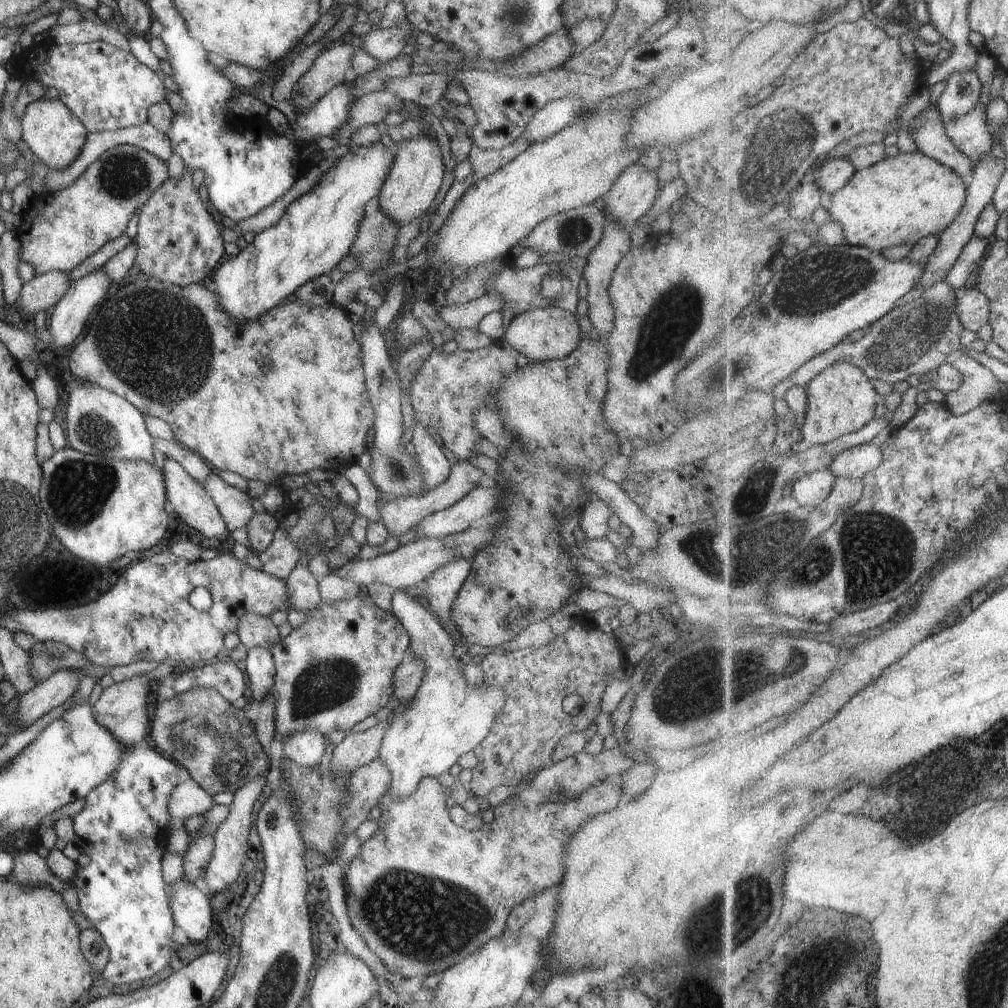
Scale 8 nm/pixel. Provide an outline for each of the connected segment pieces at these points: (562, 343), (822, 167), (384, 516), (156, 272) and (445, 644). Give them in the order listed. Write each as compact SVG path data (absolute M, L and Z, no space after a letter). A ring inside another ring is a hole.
M543 307L529 309L513 316L502 342L533 362L545 363L548 360L562 359L573 352L577 348L580 336L575 313L562 311L557 307Z
M846 158L827 159L811 170L807 180L815 182L822 192L833 196L853 178L856 171Z
M461 461L450 466L448 477L439 483L434 489L428 490L425 494L417 497L397 497L387 498L385 494L377 494L376 507L381 517L381 523L388 530L388 536L394 535L399 537L403 535L409 528L417 524L423 517L440 511L441 509L450 507L460 498L463 498L473 487L475 482L483 476L484 472L469 461Z
M183 170L178 175L169 174L163 183L159 184L148 201L140 206L138 225L135 237L136 253L134 264L139 267L139 272L172 285L184 287L193 283L206 283L212 272L223 261L223 241L220 235L221 225L213 221L203 202L197 195L197 189L191 183L191 173Z
M394 590L391 612L407 631L410 640L408 657L418 659L424 667L412 700L387 725L377 753L390 772L392 799L399 800L413 792L421 778L437 779L457 762L461 754L472 751L482 742L506 703L506 692L501 685L472 686L465 681L463 665L453 656L453 640L427 612L423 601L410 596L408 590Z

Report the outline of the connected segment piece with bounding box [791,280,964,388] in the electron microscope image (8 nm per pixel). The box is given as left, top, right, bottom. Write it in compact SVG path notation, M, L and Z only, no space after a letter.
M946 280L936 284L932 289L914 293L883 320L877 321L871 332L861 340L850 342L847 339L804 364L791 376L793 386L807 388L816 376L837 361L851 361L871 379L891 384L907 380L913 374L925 374L929 370L938 369L947 363L948 356L959 351L961 346L964 324L956 311L958 296Z

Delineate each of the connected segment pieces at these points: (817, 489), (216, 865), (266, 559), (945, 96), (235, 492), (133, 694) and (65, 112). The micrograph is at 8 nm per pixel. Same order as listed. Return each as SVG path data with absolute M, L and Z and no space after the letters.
M829 469L803 474L794 481L791 496L801 506L819 506L832 493L836 478Z
M265 775L254 776L251 780L245 781L243 786L240 786L233 795L233 800L228 806L227 816L216 826L216 829L212 832L214 840L214 849L203 869L203 875L201 876L198 885L202 892L207 896L227 888L229 884L235 882L235 878L239 876L239 870L243 866L243 860L245 860L245 852L247 852L248 844L248 832L253 826L253 819L251 817L251 810L253 810L253 804L255 800L259 798L263 786L265 786Z
M281 526L273 531L270 545L257 555L262 564L260 569L278 579L286 579L300 558L297 545L287 538L287 529Z
M969 69L965 72L953 73L948 77L936 108L947 121L961 118L978 107L982 99L981 90L983 84L975 71Z
M214 470L202 485L211 495L221 518L226 522L227 530L246 526L255 512L249 503L247 492L244 493L241 489L223 482Z
M144 674L127 678L104 688L99 698L90 705L93 718L112 732L116 739L125 746L135 746L143 742L150 726L150 704L154 699L156 683Z
M39 97L26 104L20 117L20 138L25 141L33 158L39 158L49 169L61 170L72 163L80 153L88 130L58 98Z

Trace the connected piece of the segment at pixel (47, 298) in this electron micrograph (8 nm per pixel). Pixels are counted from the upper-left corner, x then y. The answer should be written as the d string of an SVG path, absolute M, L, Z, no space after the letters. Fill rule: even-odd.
M49 271L42 275L33 275L33 278L21 285L19 294L14 302L17 308L21 308L32 319L39 310L46 310L53 306L71 284L68 273L63 271Z

